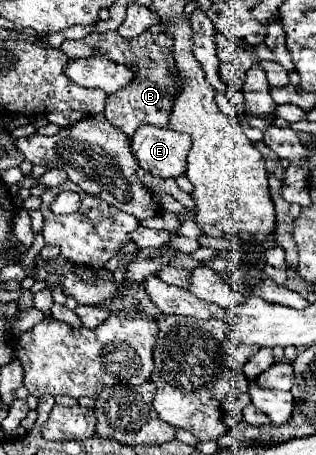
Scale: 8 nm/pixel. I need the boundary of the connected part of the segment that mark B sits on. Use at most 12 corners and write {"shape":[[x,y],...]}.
{"shape":[[117,32],[65,40],[70,60],[107,56],[133,68],[105,118],[129,138],[165,128],[179,90],[173,38]]}

